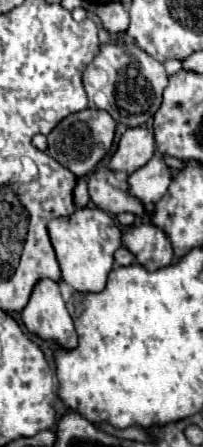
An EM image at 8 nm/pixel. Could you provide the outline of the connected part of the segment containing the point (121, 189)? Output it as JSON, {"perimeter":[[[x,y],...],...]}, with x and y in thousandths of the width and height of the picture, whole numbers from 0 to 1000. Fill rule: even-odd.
{"perimeter":[[[498,371],[438,394],[438,438],[478,456],[478,465],[576,483],[606,474],[645,474],[685,488],[714,483],[714,456],[635,434],[626,394],[576,394],[557,380]]]}

